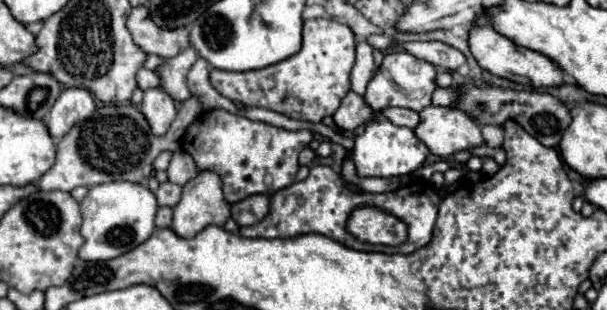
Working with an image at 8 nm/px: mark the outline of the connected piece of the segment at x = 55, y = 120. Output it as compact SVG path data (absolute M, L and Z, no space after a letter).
M80 87L64 89L60 93L60 97L56 99L56 103L44 123L46 123L52 139L58 141L60 137L64 137L64 133L68 133L68 129L72 129L72 125L90 117L94 109L96 109L96 105L94 105L90 91L80 89Z

